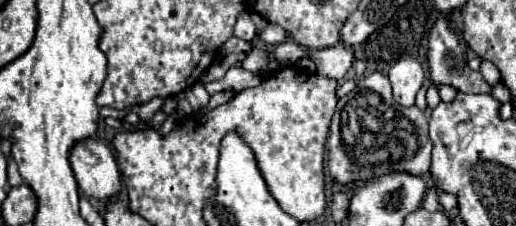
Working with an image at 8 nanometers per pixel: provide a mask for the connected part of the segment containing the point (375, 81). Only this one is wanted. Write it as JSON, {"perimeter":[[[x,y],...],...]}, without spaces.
{"perimeter":[[[374,72],[374,74],[358,80],[356,88],[350,94],[346,94],[338,100],[326,144],[328,144],[328,170],[330,170],[330,176],[342,186],[348,186],[348,184],[360,182],[360,180],[386,176],[386,174],[394,174],[394,172],[424,176],[430,170],[432,142],[430,142],[430,136],[428,136],[426,114],[418,106],[404,108],[404,106],[396,104],[394,96],[392,96],[392,86],[390,86],[388,78],[380,72]]]}

